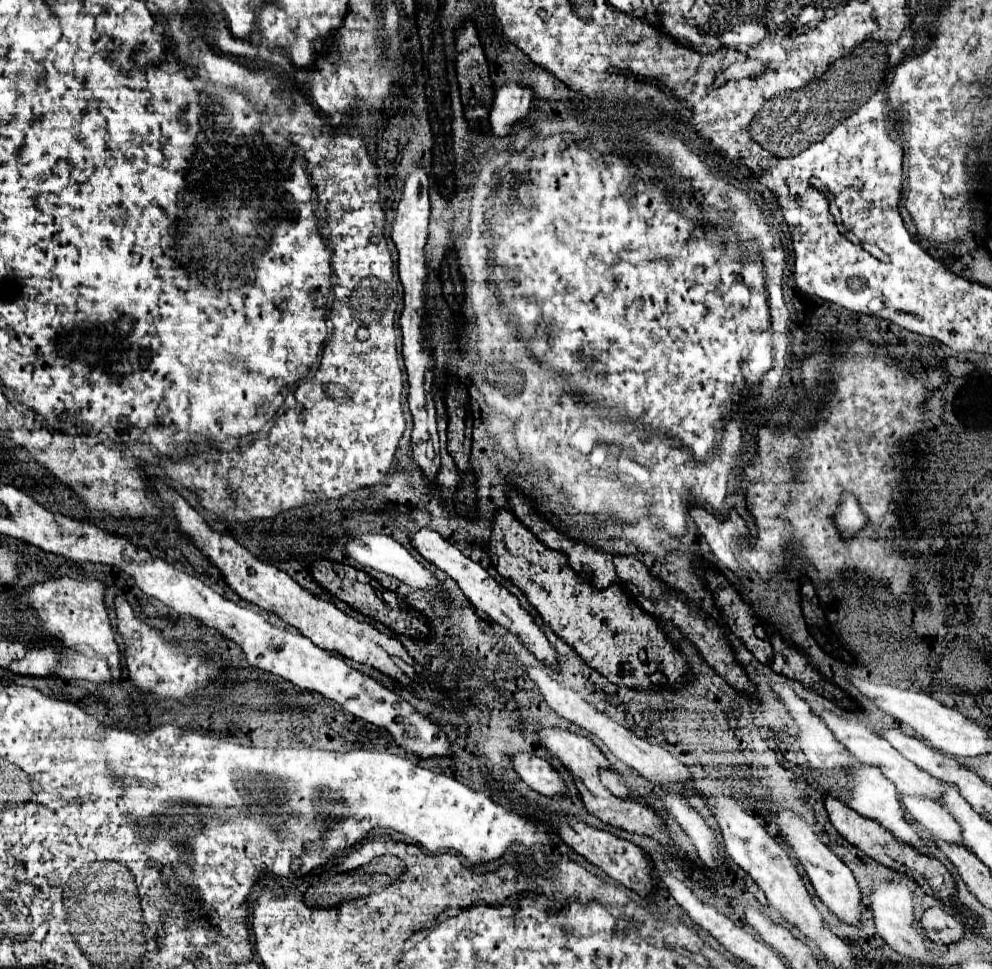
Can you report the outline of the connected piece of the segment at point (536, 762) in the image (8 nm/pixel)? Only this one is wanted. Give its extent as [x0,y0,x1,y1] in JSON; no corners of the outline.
[511,752,565,796]

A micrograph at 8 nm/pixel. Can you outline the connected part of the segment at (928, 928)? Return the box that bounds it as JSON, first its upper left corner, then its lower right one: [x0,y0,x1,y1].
[921,906,963,944]

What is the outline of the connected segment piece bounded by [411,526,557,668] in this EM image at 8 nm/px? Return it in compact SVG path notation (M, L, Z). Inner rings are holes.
M421 526L421 528L415 530L415 536L411 536L411 546L413 546L427 562L431 562L433 566L441 568L447 576L451 576L451 578L457 582L457 586L461 588L461 592L469 598L469 602L471 602L477 610L489 614L497 624L501 624L501 626L505 626L507 630L511 630L513 634L517 634L519 640L521 640L539 660L551 664L553 668L557 666L557 654L555 654L555 650L549 646L547 638L543 636L543 632L539 630L539 626L533 622L533 618L521 608L519 600L517 600L513 594L509 594L503 586L499 586L479 564L475 564L473 560L469 560L459 548L455 548L453 544L449 544L447 540L443 540L435 530L429 530L427 526Z

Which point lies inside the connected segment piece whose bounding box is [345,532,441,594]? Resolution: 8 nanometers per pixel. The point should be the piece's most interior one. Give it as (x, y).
(381, 552)

